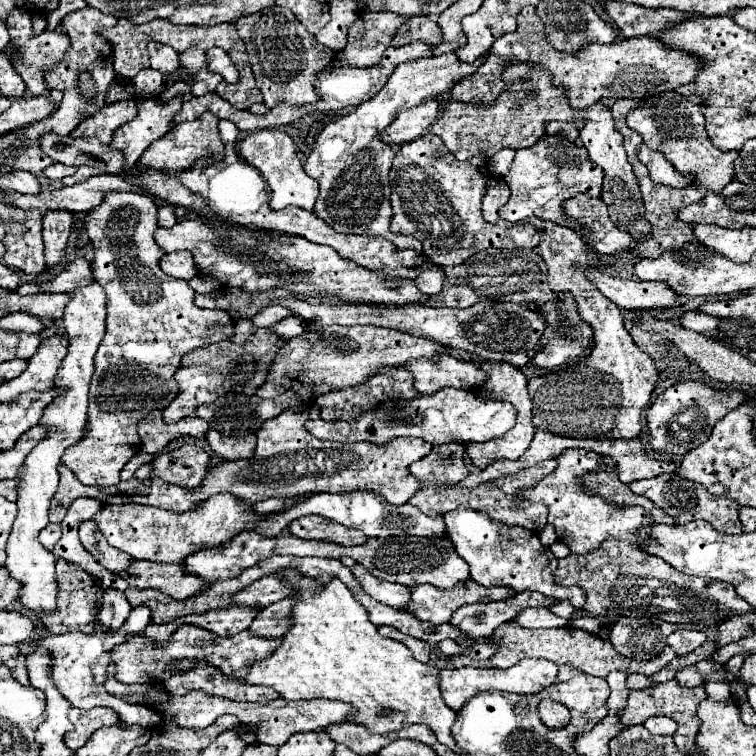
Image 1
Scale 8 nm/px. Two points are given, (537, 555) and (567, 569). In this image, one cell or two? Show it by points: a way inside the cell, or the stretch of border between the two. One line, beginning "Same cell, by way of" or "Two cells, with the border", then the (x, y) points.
Two cells, with the border (558, 559), (554, 581), (556, 585), (561, 585), (562, 587), (576, 586), (583, 589), (585, 602), (583, 602), (582, 612)

